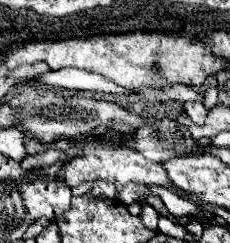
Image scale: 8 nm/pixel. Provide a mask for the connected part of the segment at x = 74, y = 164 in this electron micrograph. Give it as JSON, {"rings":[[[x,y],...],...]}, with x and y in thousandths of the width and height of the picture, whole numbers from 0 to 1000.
{"rings":[[[370,584],[361,593],[361,634],[343,642],[317,642],[300,658],[283,658],[265,675],[265,700],[239,716],[239,741],[265,749],[265,757],[291,757],[300,774],[335,765],[343,749],[361,741],[422,741],[422,733],[448,733],[448,741],[483,741],[483,749],[561,749],[561,741],[587,741],[587,749],[622,749],[622,757],[657,757],[657,765],[717,765],[717,774],[743,774],[743,741],[726,741],[717,724],[717,700],[674,675],[674,667],[648,667],[639,650],[622,650],[604,626],[570,617],[570,609],[543,609],[543,601],[509,601],[509,609],[474,609],[465,593],[413,593],[413,584]]]}

